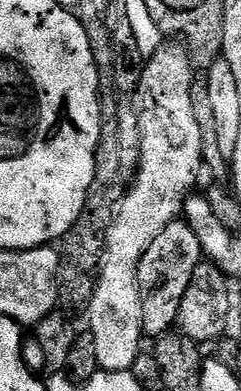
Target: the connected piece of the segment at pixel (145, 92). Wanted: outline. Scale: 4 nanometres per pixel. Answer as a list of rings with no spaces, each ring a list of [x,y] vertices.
[[[166,43],[163,44],[162,48],[156,50],[156,52],[149,54],[148,60],[145,62],[145,68],[142,70],[142,81],[139,82],[136,88],[136,96],[138,95],[136,110],[139,115],[140,129],[140,159],[137,172],[133,174],[128,188],[123,192],[122,198],[118,201],[118,206],[114,209],[114,218],[106,235],[106,247],[102,251],[102,260],[98,262],[98,275],[94,278],[94,298],[88,306],[88,314],[90,313],[90,329],[88,329],[88,333],[89,336],[94,338],[94,342],[96,343],[98,368],[108,373],[124,373],[135,368],[133,366],[134,360],[137,359],[138,352],[142,349],[142,341],[144,342],[142,331],[143,290],[138,283],[138,264],[144,255],[144,251],[148,251],[148,247],[152,247],[152,239],[156,239],[156,235],[160,235],[160,231],[164,231],[164,227],[168,227],[168,223],[179,220],[186,203],[186,198],[195,192],[194,184],[198,181],[198,172],[203,172],[204,169],[204,162],[202,160],[202,130],[204,125],[203,122],[198,122],[198,117],[194,114],[194,73],[196,74],[196,69],[192,64],[191,54],[181,44]]]

